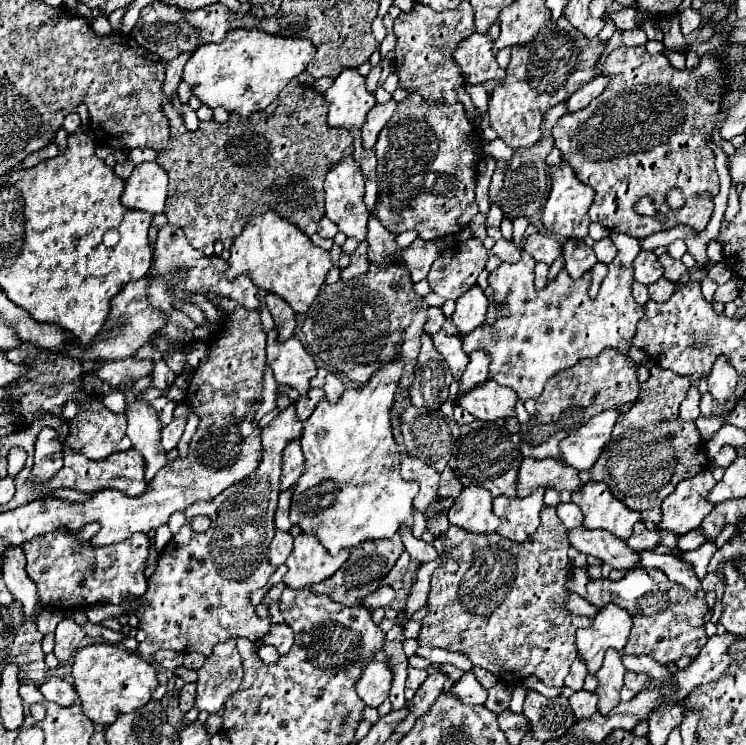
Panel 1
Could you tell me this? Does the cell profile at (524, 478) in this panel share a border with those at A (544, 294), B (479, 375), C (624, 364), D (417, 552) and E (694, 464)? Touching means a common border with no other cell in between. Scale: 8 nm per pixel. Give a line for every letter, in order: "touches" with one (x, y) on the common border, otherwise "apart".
A: apart
B: apart
C: touches (542, 458)
D: apart
E: touches (579, 477)

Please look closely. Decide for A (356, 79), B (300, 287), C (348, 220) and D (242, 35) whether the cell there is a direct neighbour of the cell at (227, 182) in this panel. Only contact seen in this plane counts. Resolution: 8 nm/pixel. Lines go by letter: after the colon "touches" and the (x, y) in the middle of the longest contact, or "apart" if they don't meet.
A: touches (327, 113)
B: touches (278, 215)
C: touches (324, 180)
D: touches (265, 107)

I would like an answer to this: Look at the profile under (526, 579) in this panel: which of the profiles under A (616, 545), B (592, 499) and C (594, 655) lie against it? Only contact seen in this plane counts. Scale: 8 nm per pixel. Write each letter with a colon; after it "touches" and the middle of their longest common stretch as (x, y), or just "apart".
A: touches (568, 538)
B: apart
C: touches (575, 636)

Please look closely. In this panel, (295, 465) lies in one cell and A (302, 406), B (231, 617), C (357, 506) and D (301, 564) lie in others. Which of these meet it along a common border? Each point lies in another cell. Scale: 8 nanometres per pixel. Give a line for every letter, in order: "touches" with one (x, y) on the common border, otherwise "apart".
A: apart
B: touches (282, 462)
C: touches (304, 461)
D: apart

